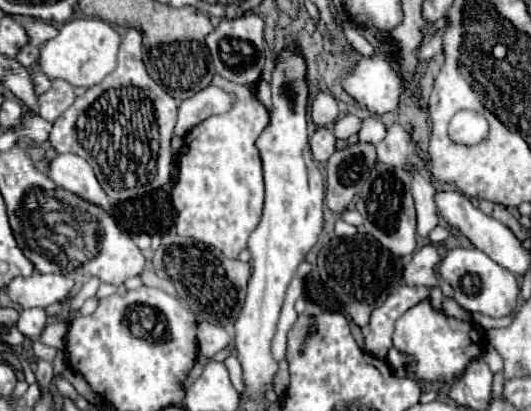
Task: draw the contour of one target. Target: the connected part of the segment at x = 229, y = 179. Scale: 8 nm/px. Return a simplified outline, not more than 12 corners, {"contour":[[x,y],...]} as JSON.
{"contour":[[257,83],[189,131],[177,233],[237,259],[263,209]]}

